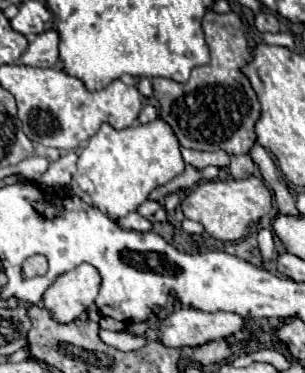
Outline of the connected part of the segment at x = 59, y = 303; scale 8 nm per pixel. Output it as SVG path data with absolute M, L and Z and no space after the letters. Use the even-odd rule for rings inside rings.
M80 264L70 272L60 274L44 294L44 306L68 324L84 314L96 300L100 288L100 274L92 264Z

